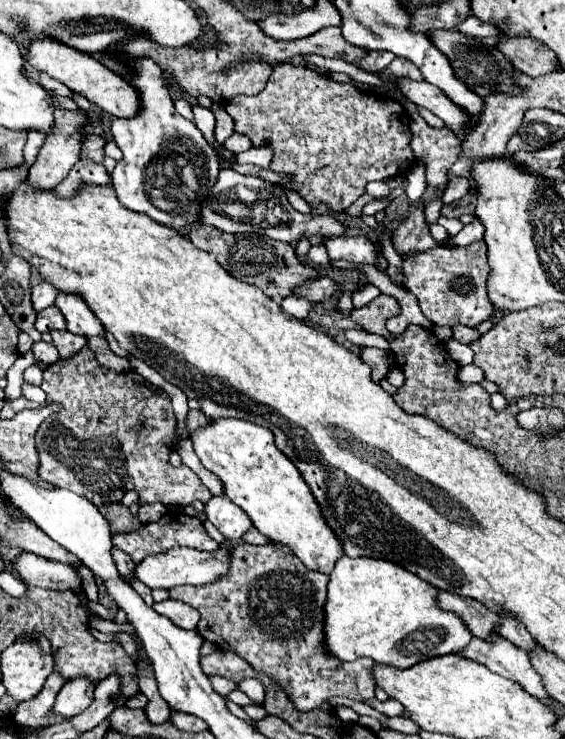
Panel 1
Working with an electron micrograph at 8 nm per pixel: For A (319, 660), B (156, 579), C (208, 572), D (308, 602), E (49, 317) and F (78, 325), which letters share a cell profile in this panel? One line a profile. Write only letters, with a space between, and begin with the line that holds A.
A D
B C
E
F

